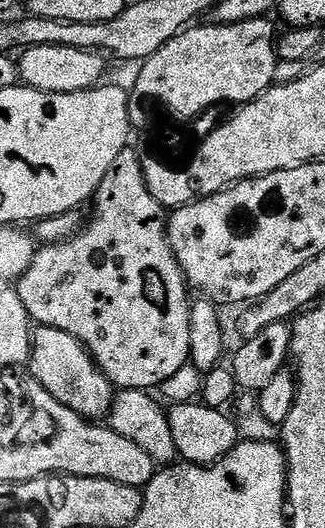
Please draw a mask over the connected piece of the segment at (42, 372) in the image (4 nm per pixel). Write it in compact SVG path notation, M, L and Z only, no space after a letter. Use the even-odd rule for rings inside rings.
M39 325L31 338L30 369L32 375L39 380L38 384L45 391L49 391L51 397L57 399L57 403L88 419L103 419L110 414L116 390L111 380L95 364L89 350L73 335L57 327Z

